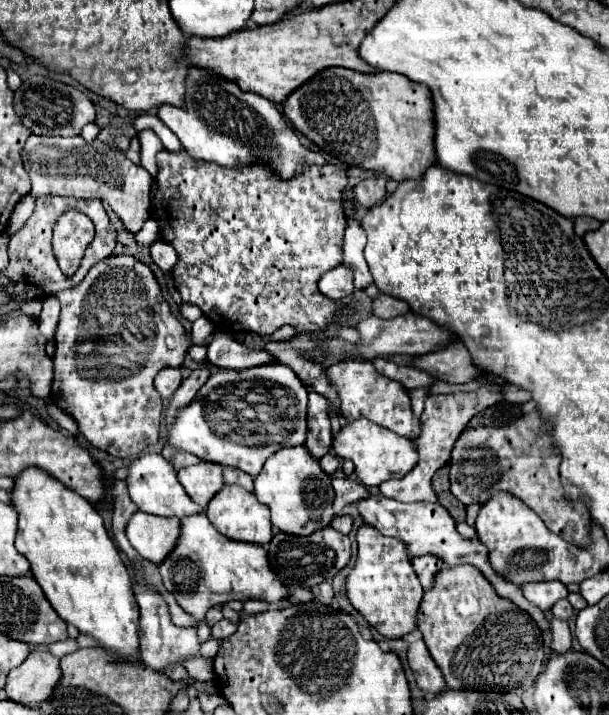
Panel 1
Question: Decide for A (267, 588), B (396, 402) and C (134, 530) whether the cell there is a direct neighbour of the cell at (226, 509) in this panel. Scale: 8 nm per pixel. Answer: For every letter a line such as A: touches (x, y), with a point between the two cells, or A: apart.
A: touches (226, 535)
B: apart
C: apart

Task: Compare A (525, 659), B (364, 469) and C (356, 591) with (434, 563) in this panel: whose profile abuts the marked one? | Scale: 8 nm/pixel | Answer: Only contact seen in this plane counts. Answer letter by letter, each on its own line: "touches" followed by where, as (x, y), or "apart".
A: touches (433, 579)
B: apart
C: touches (416, 574)

